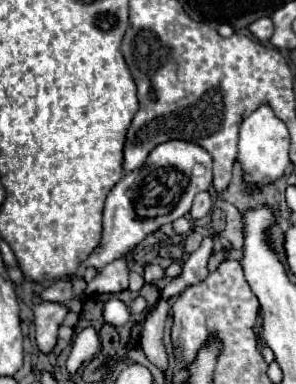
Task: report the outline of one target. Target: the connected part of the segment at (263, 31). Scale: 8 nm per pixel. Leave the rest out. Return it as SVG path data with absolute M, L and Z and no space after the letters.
M261 17L261 19L253 21L253 23L249 25L249 31L251 31L257 39L261 39L261 41L269 41L271 35L273 35L273 21L271 21L271 17Z

